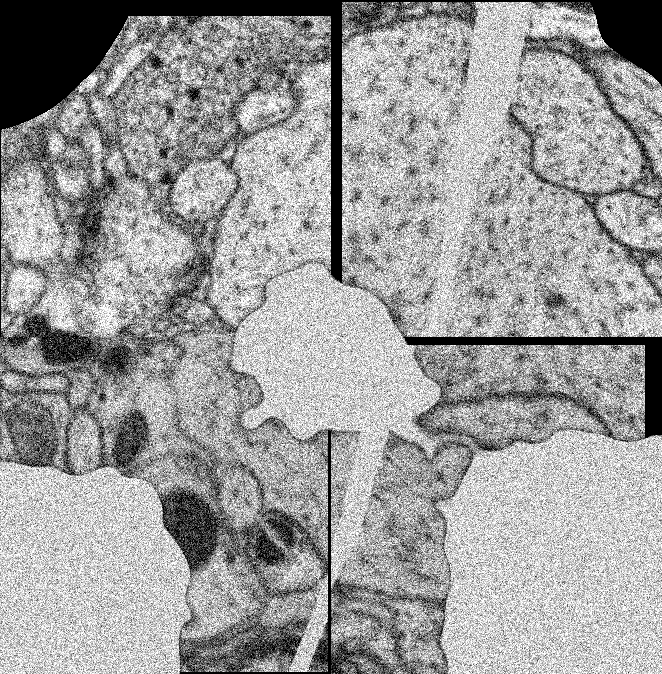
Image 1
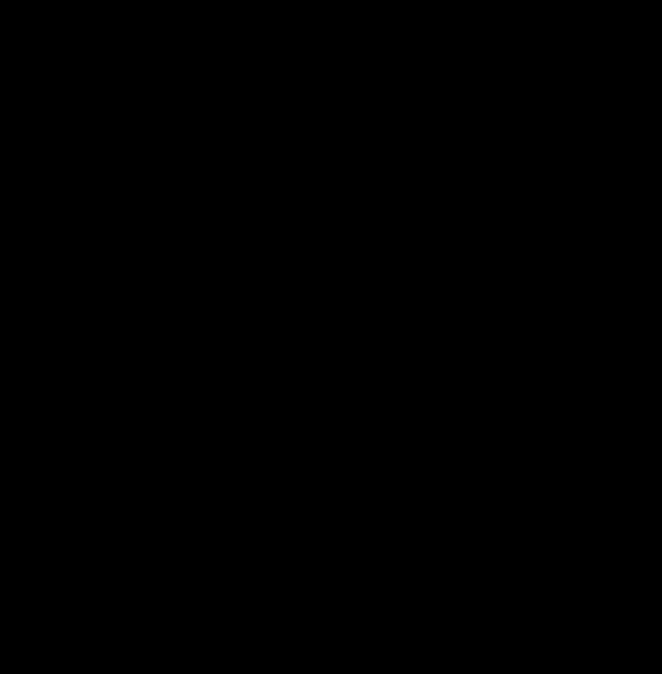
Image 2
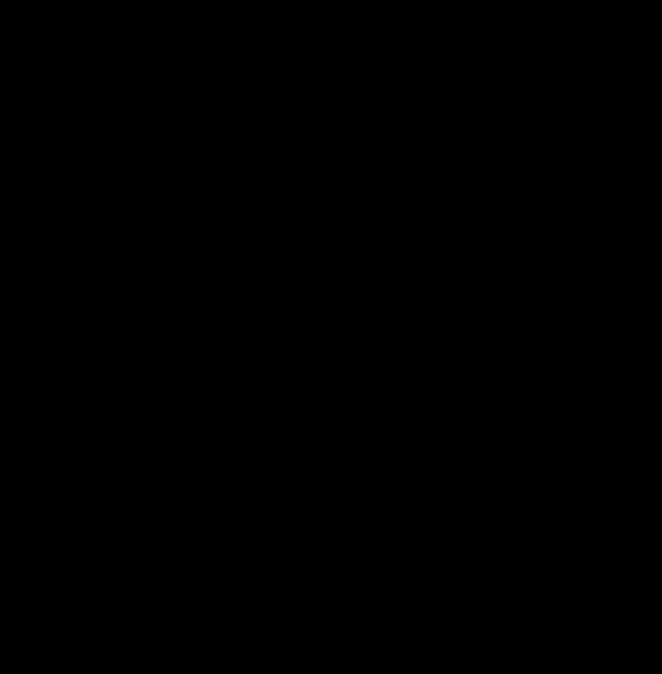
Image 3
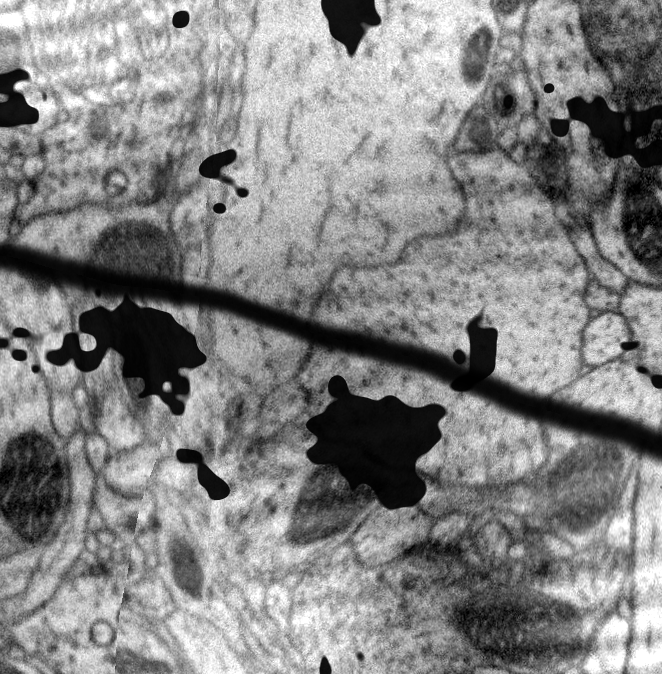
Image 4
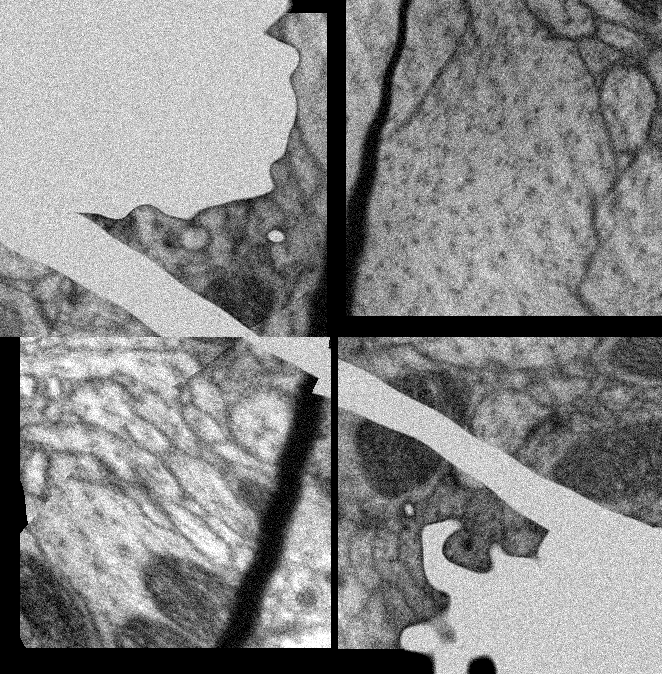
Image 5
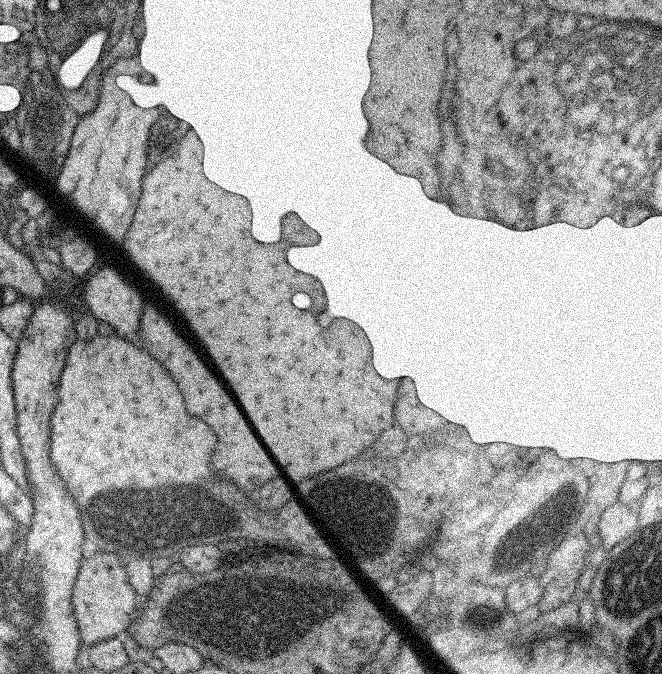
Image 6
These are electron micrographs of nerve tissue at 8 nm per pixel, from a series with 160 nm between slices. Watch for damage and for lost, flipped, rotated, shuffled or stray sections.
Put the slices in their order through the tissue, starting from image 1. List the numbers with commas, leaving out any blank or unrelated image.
1, 4, 5, 6

